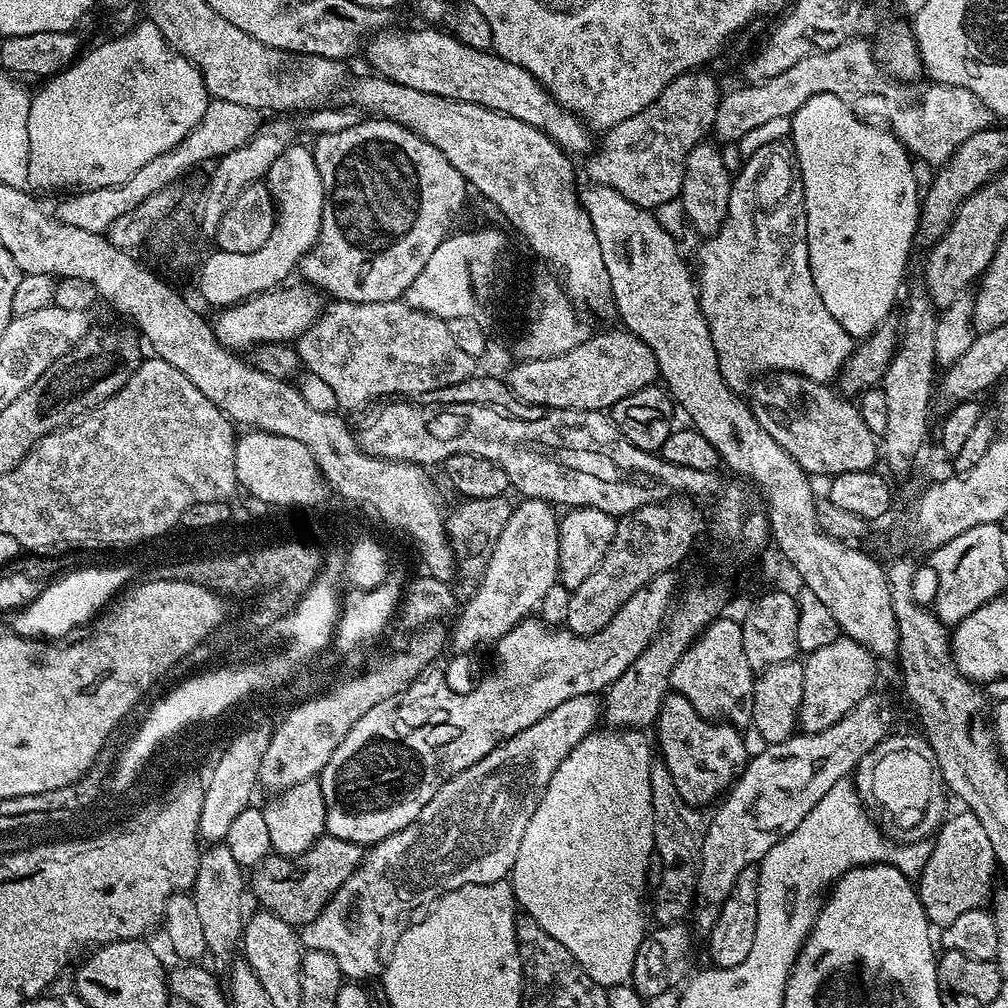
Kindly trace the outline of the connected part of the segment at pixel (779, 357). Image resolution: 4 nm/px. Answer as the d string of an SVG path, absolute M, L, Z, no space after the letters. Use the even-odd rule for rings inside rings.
M781 142L762 146L752 157L743 161L744 169L735 173L730 190L730 206L728 217L719 232L707 237L700 248L700 276L698 272L698 299L700 309L708 329L712 331L714 350L720 359L722 378L731 386L733 392L740 394L753 383L754 378L761 374L775 374L778 372L797 372L799 376L805 376L811 380L817 380L820 384L828 384L835 381L840 375L841 368L852 354L854 347L853 337L846 330L842 330L840 323L826 310L818 290L814 286L814 278L810 270L810 258L808 257L808 239L806 238L806 218L804 213L804 187L800 181L800 170L796 163L793 149L787 143Z

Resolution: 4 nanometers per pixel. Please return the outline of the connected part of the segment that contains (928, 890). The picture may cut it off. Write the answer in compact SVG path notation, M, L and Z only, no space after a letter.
M959 811L952 812L940 824L934 836L932 853L918 877L918 895L932 926L954 922L954 918L966 914L966 910L984 908L994 891L992 879L998 876L994 846L986 836L985 827L974 813Z

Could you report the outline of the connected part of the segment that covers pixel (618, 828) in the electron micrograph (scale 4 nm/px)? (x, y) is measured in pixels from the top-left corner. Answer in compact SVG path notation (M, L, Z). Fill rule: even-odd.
M640 730L600 731L593 731L585 740L578 742L578 746L574 746L572 753L568 755L567 767L558 770L550 778L550 786L544 791L544 797L538 802L538 810L534 810L534 818L530 818L530 826L526 826L522 846L518 846L518 858L512 867L510 883L515 903L519 907L520 904L524 907L521 909L526 915L534 918L534 922L538 922L538 926L542 926L542 930L546 930L546 934L550 934L550 938L558 938L558 942L562 942L562 946L566 946L566 950L570 950L570 954L574 954L574 958L580 963L582 970L586 970L586 974L590 974L590 978L594 978L594 982L611 986L623 984L631 977L634 958L638 954L638 946L646 935L646 929L644 929L646 904L645 901L643 904L640 899L644 896L644 879L648 876L648 863L651 862L652 856L654 857L656 846L656 819L652 809L652 783L650 782L654 763L654 757L652 757L654 748L653 745L652 748L648 745L648 740L644 737L645 733Z

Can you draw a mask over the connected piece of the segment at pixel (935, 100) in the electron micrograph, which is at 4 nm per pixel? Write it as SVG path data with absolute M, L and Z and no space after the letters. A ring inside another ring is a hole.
M856 39L841 40L838 46L825 52L813 50L801 56L794 66L782 70L782 74L774 74L761 84L745 83L744 88L725 91L721 95L720 105L716 107L715 139L737 142L750 130L765 125L770 118L792 116L807 100L818 94L834 94L845 98L884 96L888 112L892 115L891 127L895 136L917 161L925 160L933 166L946 163L968 138L993 127L991 110L965 88L928 82L924 88L924 100L920 96L908 96L904 89L907 87L884 73L876 61L873 45L869 41L867 44L864 40Z

